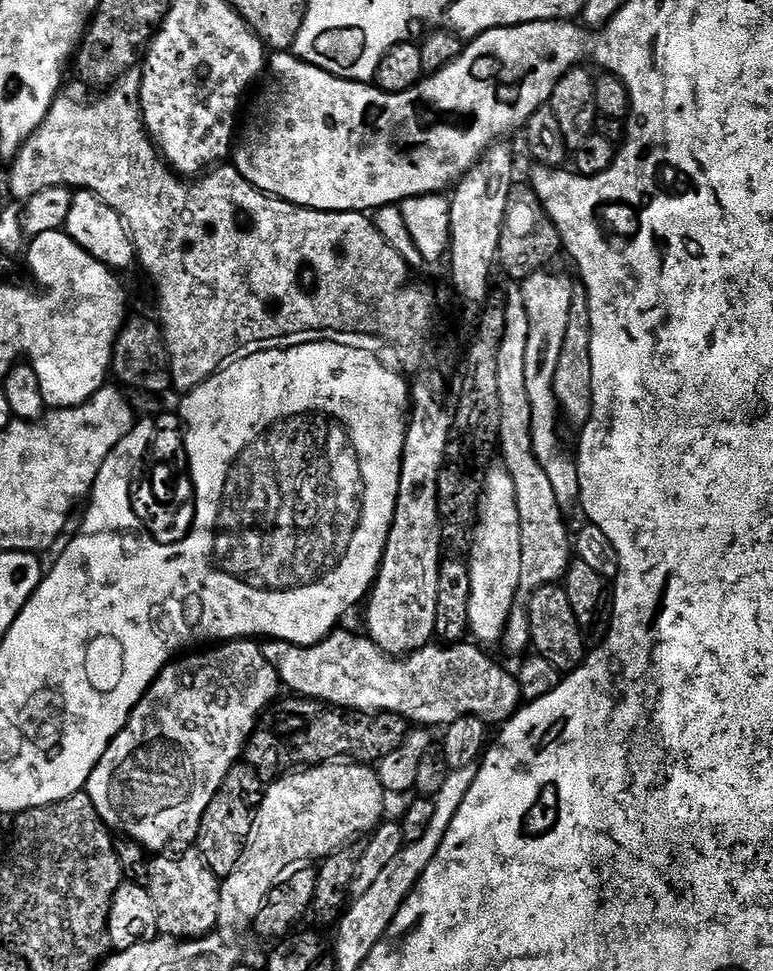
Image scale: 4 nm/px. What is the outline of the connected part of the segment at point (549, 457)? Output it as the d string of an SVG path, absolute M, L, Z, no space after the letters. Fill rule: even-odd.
M552 270L535 272L527 276L519 285L522 298L526 302L526 314L530 322L530 337L526 342L526 394L530 394L530 414L532 415L532 441L538 466L542 466L561 508L571 510L577 507L580 498L580 479L575 459L560 445L560 424L562 413L552 390L554 370L558 368L558 354L562 352L562 338L566 338L566 322L570 318L571 279L555 276ZM538 332L549 336L550 340L537 340Z

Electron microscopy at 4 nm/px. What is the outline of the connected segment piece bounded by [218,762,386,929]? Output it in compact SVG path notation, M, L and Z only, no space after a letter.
M333 762L292 770L272 781L263 789L260 805L254 818L252 833L244 845L244 853L235 870L220 881L218 902L219 927L244 928L255 925L258 910L275 884L279 884L297 866L319 862L333 852L341 851L351 840L367 837L380 827L384 816L386 793L377 776L377 769L359 762Z

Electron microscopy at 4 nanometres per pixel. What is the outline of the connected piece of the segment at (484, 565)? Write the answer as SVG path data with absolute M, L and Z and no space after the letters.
M503 466L489 467L484 477L478 519L471 536L472 549L466 556L470 578L468 631L477 636L475 639L481 645L499 645L504 638L508 616L517 605L516 596L522 576L522 530L518 502L514 498L514 482L510 482L510 474Z

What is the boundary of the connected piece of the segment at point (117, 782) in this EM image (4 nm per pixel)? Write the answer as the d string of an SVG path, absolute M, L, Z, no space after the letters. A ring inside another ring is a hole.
M255 639L229 640L205 652L205 656L185 655L161 670L160 677L137 702L127 726L110 742L88 779L86 791L100 819L113 833L129 836L152 854L163 853L172 843L191 845L195 841L206 806L210 806L234 762L243 757L244 746L260 717L282 692L274 666L266 662L264 649ZM110 770L114 786L112 792L106 792Z

